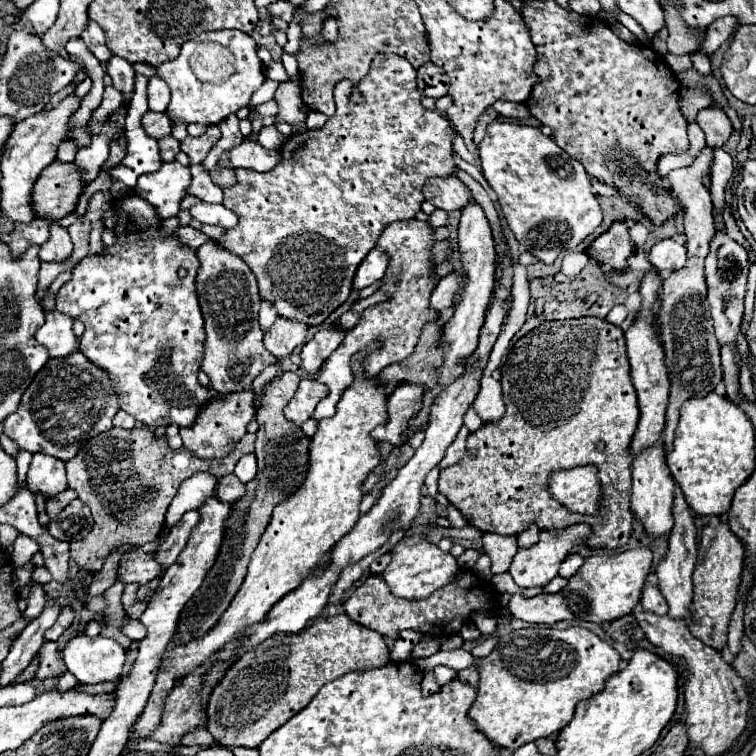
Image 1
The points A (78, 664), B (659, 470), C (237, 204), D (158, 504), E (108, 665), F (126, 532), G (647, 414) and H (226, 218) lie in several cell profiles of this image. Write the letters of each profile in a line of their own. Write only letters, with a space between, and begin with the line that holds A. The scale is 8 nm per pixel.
A E
B
C
D F
G
H

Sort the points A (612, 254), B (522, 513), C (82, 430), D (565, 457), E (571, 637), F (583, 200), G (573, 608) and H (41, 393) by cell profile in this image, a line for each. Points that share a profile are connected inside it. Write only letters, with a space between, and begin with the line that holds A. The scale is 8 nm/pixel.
A
B D
C H
E
F
G

